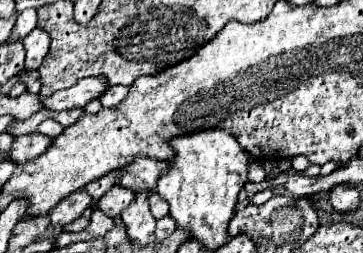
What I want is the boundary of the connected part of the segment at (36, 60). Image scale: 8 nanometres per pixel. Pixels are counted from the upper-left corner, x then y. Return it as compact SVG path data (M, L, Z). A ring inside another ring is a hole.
M34 28L22 40L22 44L24 44L24 50L26 50L26 68L28 70L36 70L40 66L40 62L48 54L48 44L50 44L48 34L44 34L40 28Z

